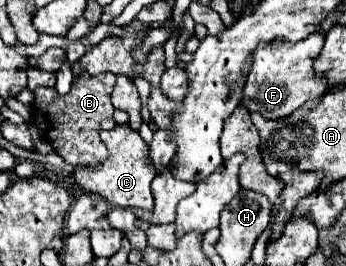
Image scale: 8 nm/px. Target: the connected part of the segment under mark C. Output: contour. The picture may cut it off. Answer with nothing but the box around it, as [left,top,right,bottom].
[75,125,155,211]

